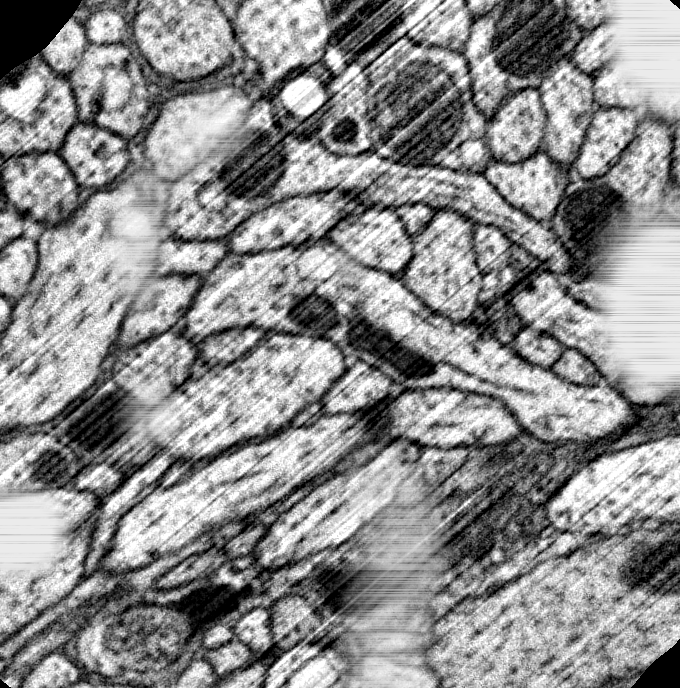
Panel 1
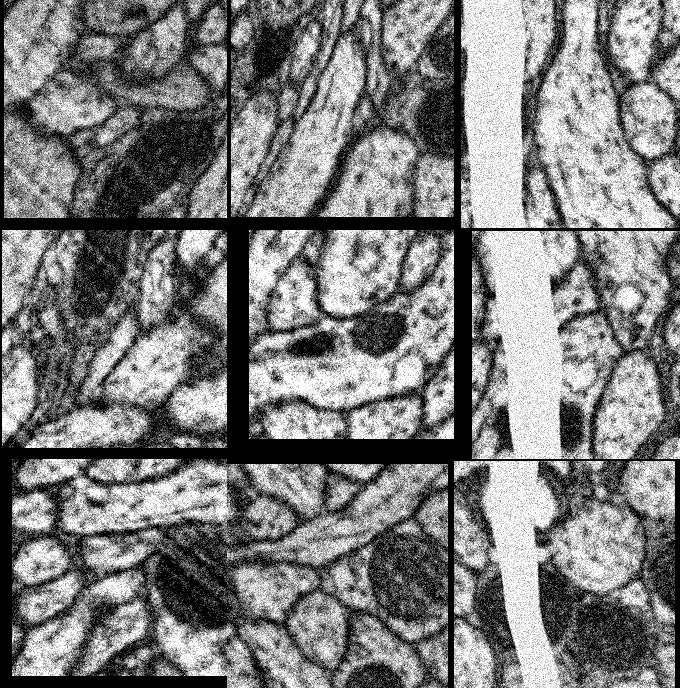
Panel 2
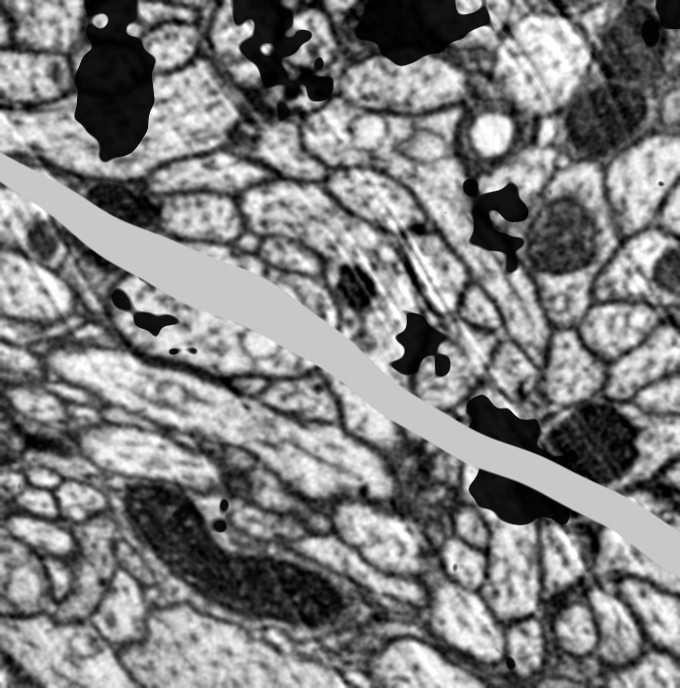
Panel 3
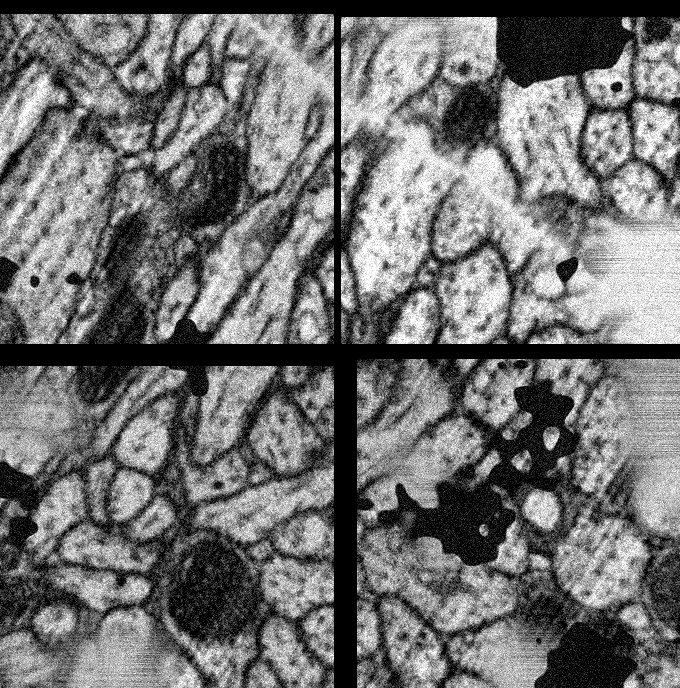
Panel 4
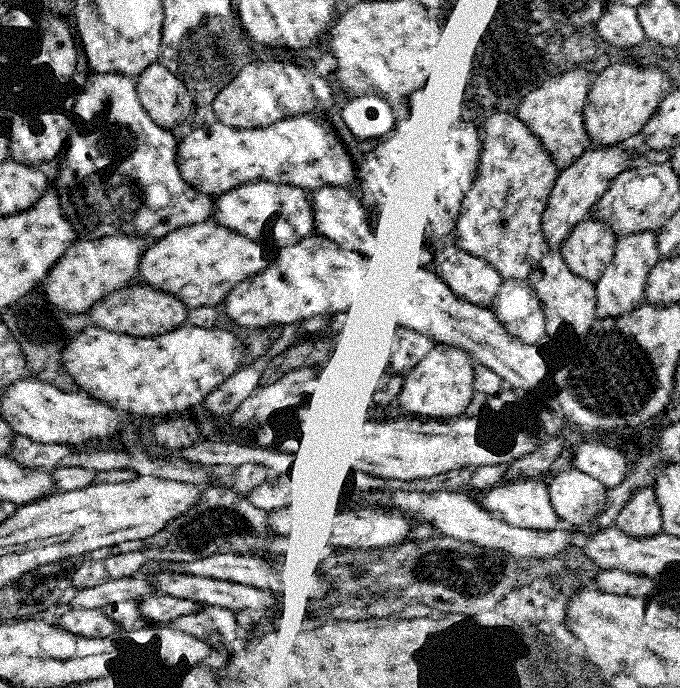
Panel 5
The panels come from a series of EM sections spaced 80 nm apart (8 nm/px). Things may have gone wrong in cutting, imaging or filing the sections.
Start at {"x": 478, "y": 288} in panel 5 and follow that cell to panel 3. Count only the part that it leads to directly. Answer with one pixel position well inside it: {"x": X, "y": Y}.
{"x": 477, "y": 308}

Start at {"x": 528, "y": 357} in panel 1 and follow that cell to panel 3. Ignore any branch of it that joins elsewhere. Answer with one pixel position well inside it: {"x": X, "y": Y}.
{"x": 467, "y": 523}

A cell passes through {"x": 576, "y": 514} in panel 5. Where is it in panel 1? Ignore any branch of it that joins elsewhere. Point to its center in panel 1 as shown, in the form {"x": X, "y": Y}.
{"x": 575, "y": 367}

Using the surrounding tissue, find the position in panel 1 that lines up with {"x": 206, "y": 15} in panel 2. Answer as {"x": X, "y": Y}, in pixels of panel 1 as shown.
{"x": 236, "y": 672}

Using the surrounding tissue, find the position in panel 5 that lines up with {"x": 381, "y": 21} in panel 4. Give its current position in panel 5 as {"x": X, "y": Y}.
{"x": 14, "y": 446}

